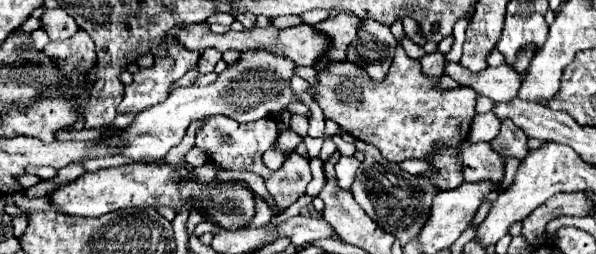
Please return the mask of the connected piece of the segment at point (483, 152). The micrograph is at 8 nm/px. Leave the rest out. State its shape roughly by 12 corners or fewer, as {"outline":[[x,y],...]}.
{"outline":[[460,144],[466,182],[502,184],[506,160],[490,144]]}

